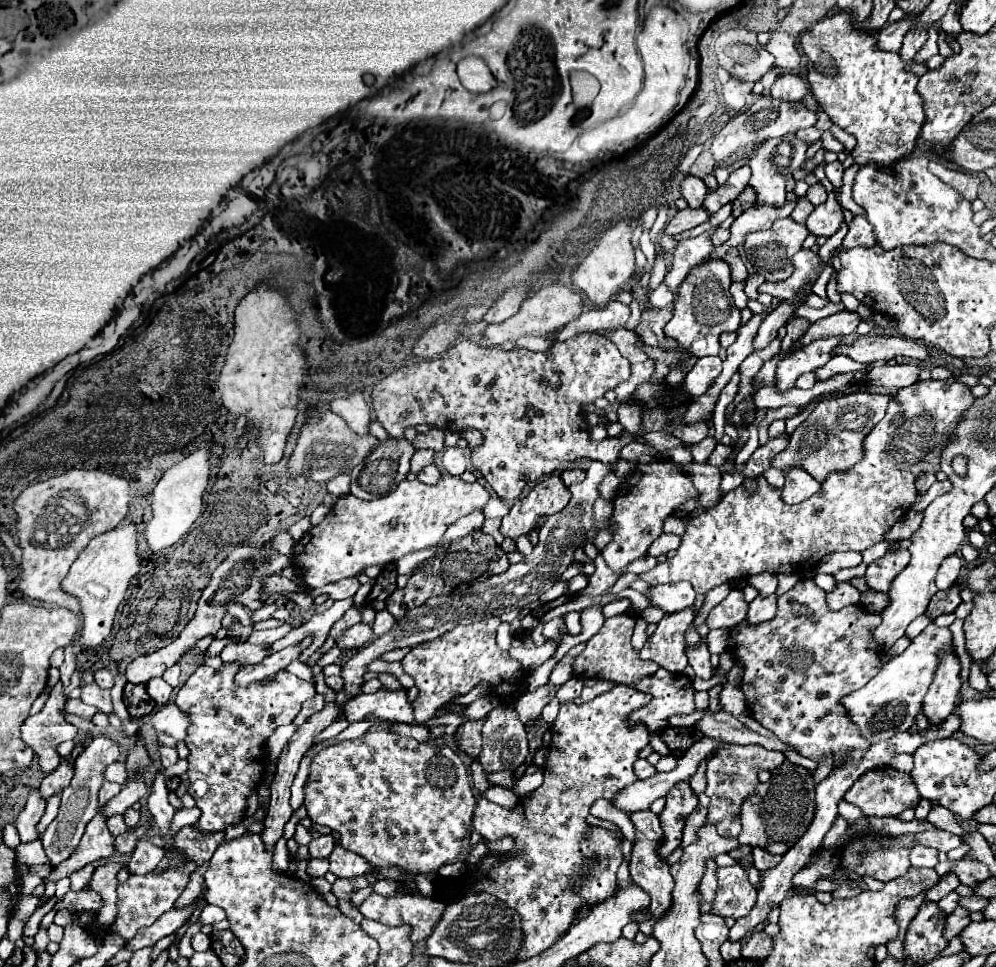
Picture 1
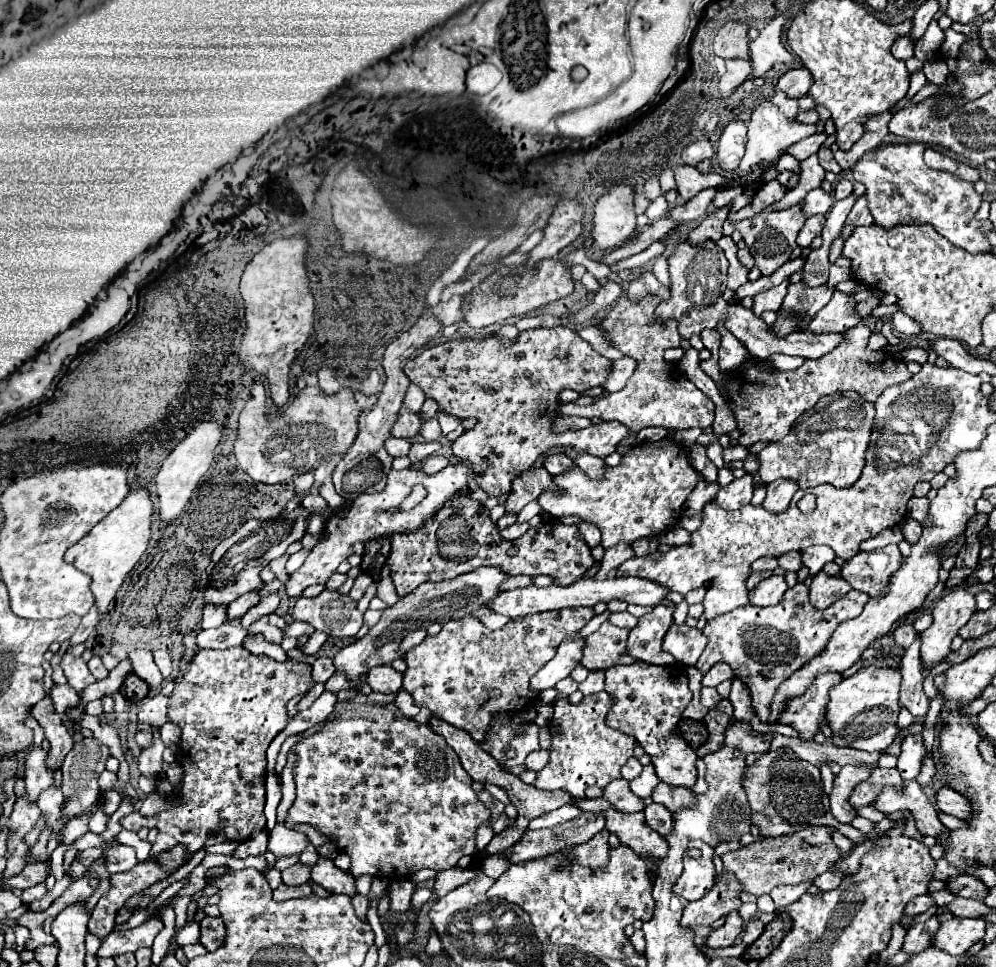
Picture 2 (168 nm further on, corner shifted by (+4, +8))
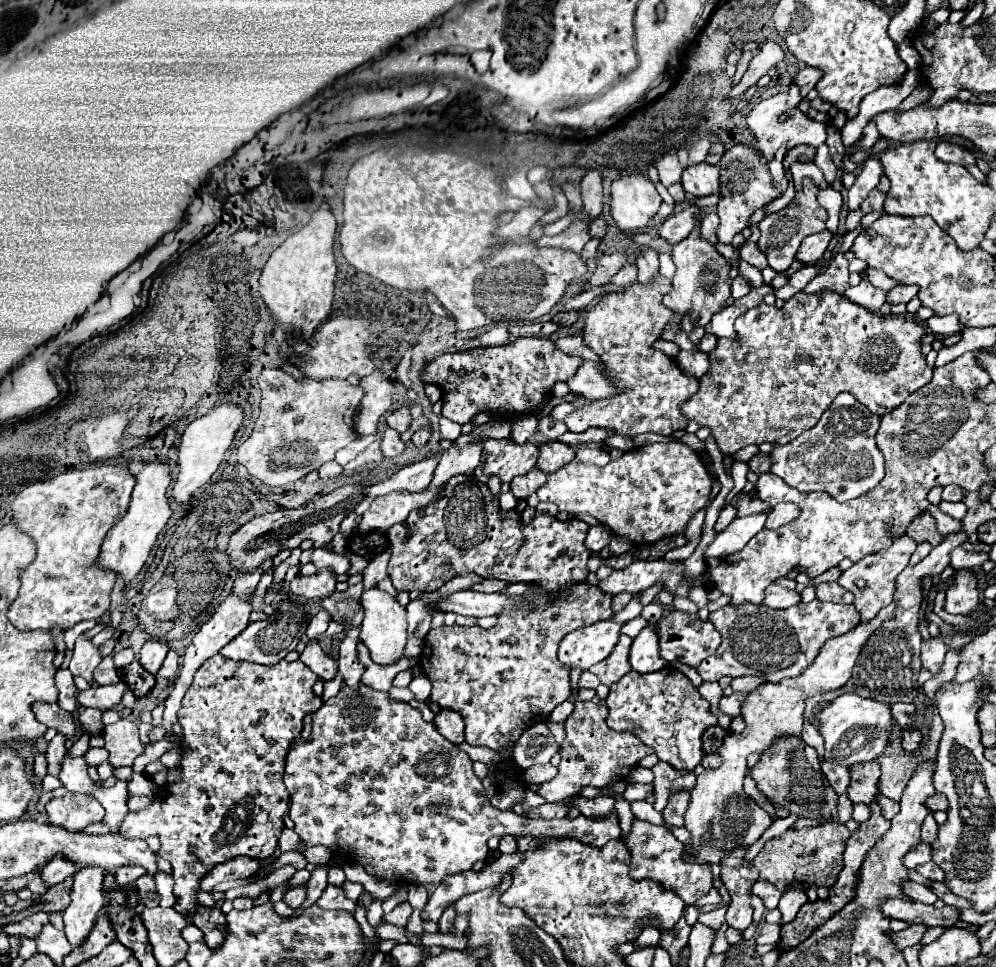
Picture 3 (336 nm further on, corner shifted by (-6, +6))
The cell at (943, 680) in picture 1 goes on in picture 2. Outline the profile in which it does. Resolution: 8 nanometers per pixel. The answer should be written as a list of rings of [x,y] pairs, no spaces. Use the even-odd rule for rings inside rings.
[[[952,588],[944,594],[932,608],[932,626],[920,634],[922,638],[922,662],[926,664],[926,672],[932,666],[946,660],[950,654],[950,642],[958,634],[958,630],[970,620],[976,612],[974,594],[966,588]]]

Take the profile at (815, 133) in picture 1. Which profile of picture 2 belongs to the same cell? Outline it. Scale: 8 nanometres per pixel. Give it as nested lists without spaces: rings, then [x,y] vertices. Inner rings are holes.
[[[776,92],[774,98],[772,98],[772,102],[774,102],[774,106],[778,106],[778,110],[780,110],[782,114],[786,114],[790,120],[794,120],[794,116],[798,114],[798,100],[792,100],[792,98],[788,98],[788,96],[782,94],[782,92]]]

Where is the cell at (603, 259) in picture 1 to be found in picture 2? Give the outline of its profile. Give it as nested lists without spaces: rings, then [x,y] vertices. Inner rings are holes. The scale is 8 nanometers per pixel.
[[[618,184],[596,202],[592,230],[594,244],[602,250],[622,246],[634,236],[634,230],[634,190],[630,186]]]

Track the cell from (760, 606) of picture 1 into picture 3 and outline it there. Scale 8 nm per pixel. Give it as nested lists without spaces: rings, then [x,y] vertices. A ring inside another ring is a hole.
[[[772,584],[766,588],[766,598],[764,604],[768,608],[790,608],[800,602],[800,594],[796,590],[786,590],[778,584]]]

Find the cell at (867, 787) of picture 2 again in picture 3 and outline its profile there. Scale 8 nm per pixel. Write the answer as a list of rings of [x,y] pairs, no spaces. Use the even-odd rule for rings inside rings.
[[[866,762],[850,768],[850,786],[848,796],[854,804],[872,804],[878,794],[880,768],[876,762]]]

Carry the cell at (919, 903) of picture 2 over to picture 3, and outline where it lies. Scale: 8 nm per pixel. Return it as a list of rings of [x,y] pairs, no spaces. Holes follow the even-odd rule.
[[[910,924],[906,930],[894,932],[892,938],[894,938],[894,942],[898,944],[898,948],[904,950],[906,946],[918,944],[918,942],[922,940],[922,934],[924,934],[924,932],[926,932],[926,924]]]

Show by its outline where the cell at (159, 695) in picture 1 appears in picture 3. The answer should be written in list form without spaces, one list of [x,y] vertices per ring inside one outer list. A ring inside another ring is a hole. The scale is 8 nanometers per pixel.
[[[148,640],[142,650],[140,650],[140,666],[146,668],[150,674],[156,676],[156,672],[160,670],[164,658],[168,654],[168,646],[164,642],[158,642],[158,640]]]

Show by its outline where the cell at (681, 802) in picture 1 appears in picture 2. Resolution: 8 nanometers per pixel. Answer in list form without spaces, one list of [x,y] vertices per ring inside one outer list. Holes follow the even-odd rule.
[[[634,662],[630,666],[614,666],[606,670],[606,688],[612,696],[612,706],[606,714],[606,724],[614,730],[626,732],[638,740],[644,752],[650,756],[656,774],[662,782],[672,786],[694,786],[696,782],[696,752],[676,732],[682,712],[692,700],[684,666],[650,666]]]

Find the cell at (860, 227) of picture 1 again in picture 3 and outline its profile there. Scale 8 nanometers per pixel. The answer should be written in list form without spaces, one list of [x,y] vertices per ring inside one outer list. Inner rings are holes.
[[[872,190],[870,196],[862,202],[860,210],[862,210],[864,214],[868,214],[868,212],[884,212],[884,198],[886,198],[886,196],[884,196],[882,192]]]

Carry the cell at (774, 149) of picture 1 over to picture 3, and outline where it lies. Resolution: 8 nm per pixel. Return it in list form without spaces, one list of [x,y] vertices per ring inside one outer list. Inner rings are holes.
[[[776,94],[772,98],[768,98],[768,104],[774,104],[774,106],[754,106],[752,112],[746,116],[746,122],[748,122],[748,128],[754,132],[756,136],[756,146],[758,150],[762,152],[764,160],[770,162],[772,156],[776,154],[776,150],[780,146],[788,146],[788,148],[794,148],[794,146],[800,146],[800,144],[808,144],[808,146],[820,146],[826,142],[826,126],[816,122],[816,120],[810,120],[806,114],[802,114],[798,108],[788,108],[786,106],[786,94]],[[782,114],[790,114],[786,120],[780,120]],[[764,136],[766,136],[766,142],[764,142]]]

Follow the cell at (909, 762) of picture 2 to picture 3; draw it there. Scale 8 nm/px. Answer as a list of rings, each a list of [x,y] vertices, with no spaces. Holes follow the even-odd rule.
[[[918,730],[902,732],[902,746],[906,752],[916,752],[920,744],[922,744],[922,734]]]

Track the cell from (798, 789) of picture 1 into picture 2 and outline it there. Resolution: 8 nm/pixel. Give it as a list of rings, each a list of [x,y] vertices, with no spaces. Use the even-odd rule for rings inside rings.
[[[790,748],[770,750],[752,766],[744,770],[744,790],[752,808],[752,824],[760,828],[762,836],[782,836],[806,826],[838,828],[840,822],[830,814],[828,794],[824,792],[820,770],[798,758]]]

